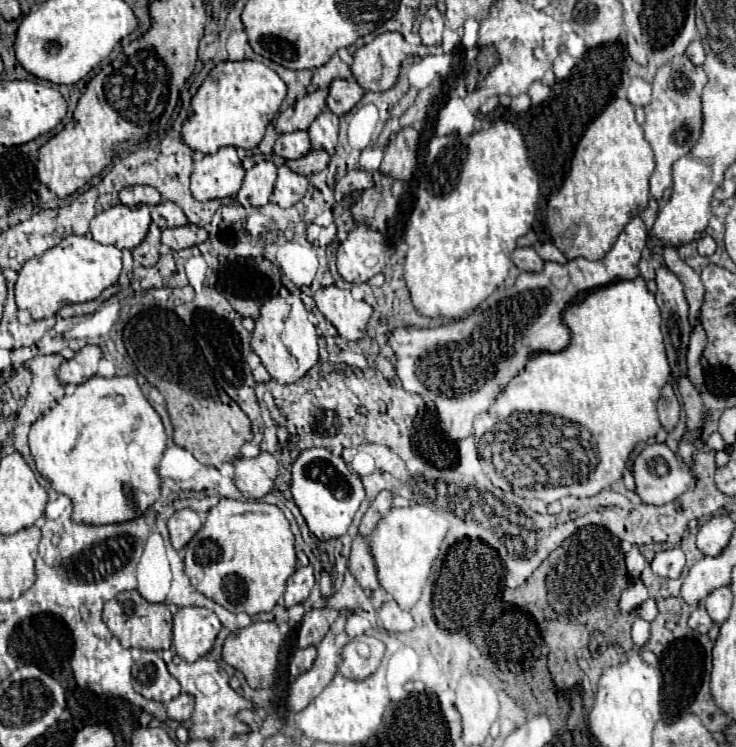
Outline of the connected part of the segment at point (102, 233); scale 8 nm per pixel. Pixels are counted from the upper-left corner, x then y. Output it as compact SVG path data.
M117 204L113 208L103 210L91 220L93 240L101 244L117 246L119 250L133 250L143 242L149 232L151 214L149 206L123 206Z

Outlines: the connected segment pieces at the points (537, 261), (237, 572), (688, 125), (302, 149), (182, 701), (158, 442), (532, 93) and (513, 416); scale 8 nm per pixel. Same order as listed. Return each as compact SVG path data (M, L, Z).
M533 246L515 248L515 252L511 254L511 260L515 262L515 266L519 270L525 270L525 272L541 272L543 270L543 260L533 250Z
M219 500L217 506L209 510L207 522L203 528L191 538L191 542L185 546L185 574L191 580L191 586L205 594L207 598L215 600L223 608L227 608L233 614L245 612L249 616L271 612L277 600L285 592L285 584L289 576L297 570L297 556L295 556L295 544L293 544L293 532L289 528L289 520L275 504L263 504L257 500Z
M677 56L669 66L659 68L653 78L653 98L645 108L645 140L655 152L655 172L651 176L651 196L661 202L665 188L673 186L671 166L675 160L685 156L701 138L703 114L701 114L701 92L707 84L707 74L701 66L691 64L687 56Z
M291 132L291 134L281 134L275 142L275 154L283 156L285 160L301 158L311 150L309 134L307 132Z
M179 694L175 700L167 704L167 718L175 722L185 722L191 718L193 706L195 706L195 700L191 700L191 696Z
M93 376L89 378L85 384L77 386L73 394L61 398L57 402L55 408L51 408L49 414L45 414L43 418L39 418L33 426L31 426L31 432L29 432L29 446L31 446L31 454L35 458L35 466L37 470L41 472L41 476L45 480L51 482L51 488L59 494L65 494L71 498L73 502L73 522L83 522L83 524L91 524L91 526L99 526L99 524L119 524L119 522L129 522L129 520L135 520L139 516L145 514L145 510L149 506L155 504L155 500L161 496L161 476L157 472L159 468L159 460L165 452L165 442L167 442L167 436L165 436L165 428L163 428L163 422L159 418L159 414L153 410L153 406L149 404L149 400L143 396L139 384L135 378L131 376L115 376L115 378L101 378L101 376Z
M533 82L527 94L529 94L529 98L531 98L533 104L541 104L541 102L549 96L549 92L551 92L549 86L545 86L545 84L541 84L541 82Z
M637 276L633 280L617 280L617 282L607 284L605 288L597 288L581 304L569 306L563 314L563 322L571 330L569 346L561 352L555 352L555 354L541 352L541 354L533 356L527 362L527 368L519 376L515 376L511 380L511 384L507 384L505 392L499 394L497 402L485 414L485 416L493 416L493 436L485 436L485 438L491 440L489 454L491 454L491 462L497 470L497 474L505 476L507 482L511 482L513 494L523 496L523 498L539 498L545 504L551 504L563 496L577 496L577 498L595 496L603 488L611 486L615 480L619 480L623 476L623 470L625 470L627 460L629 460L631 452L635 450L635 446L643 440L653 438L657 434L657 430L661 428L659 418L657 418L657 400L659 400L661 388L669 382L669 376L671 376L665 346L663 346L663 334L661 334L661 312L655 302L655 296L647 290L647 284L641 276Z

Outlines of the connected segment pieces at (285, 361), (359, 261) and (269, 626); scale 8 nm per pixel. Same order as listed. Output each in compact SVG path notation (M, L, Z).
M289 294L287 298L275 296L267 304L261 306L261 316L255 320L255 330L251 338L253 352L261 358L263 366L271 374L271 378L279 380L281 384L297 382L305 376L319 360L319 346L317 346L317 328L309 320L311 312L305 308L301 296Z
M357 224L337 250L337 270L345 282L361 284L379 274L387 258L383 234L365 224Z
M253 622L251 626L235 630L227 636L223 644L223 660L235 670L243 672L251 688L271 688L275 682L277 656L279 656L281 642L283 642L283 636L275 622Z

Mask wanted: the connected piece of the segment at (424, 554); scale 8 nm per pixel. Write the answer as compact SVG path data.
M411 504L409 508L391 508L371 534L369 548L377 564L379 582L403 610L411 610L419 600L447 530L449 522L443 514L423 504Z

